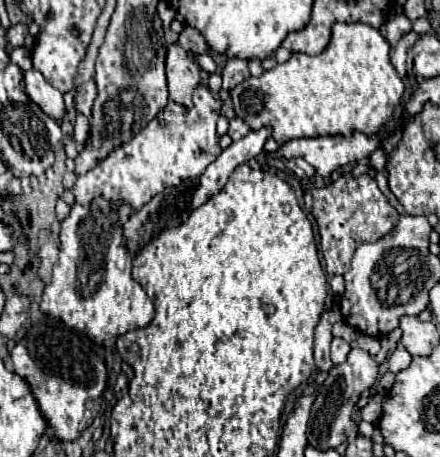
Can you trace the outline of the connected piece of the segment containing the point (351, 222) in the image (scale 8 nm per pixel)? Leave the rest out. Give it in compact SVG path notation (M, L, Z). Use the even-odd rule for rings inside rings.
M350 171L344 172L328 188L312 188L310 182L302 178L302 190L306 208L312 212L318 224L320 246L326 260L328 276L346 274L354 250L364 242L376 242L382 236L386 236L394 228L398 218L396 208L388 204L388 200L376 186L376 180L368 174L354 177Z

